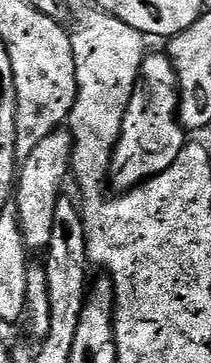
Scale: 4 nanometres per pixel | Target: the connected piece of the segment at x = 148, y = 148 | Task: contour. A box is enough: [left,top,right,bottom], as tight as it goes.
[109,53,187,192]

